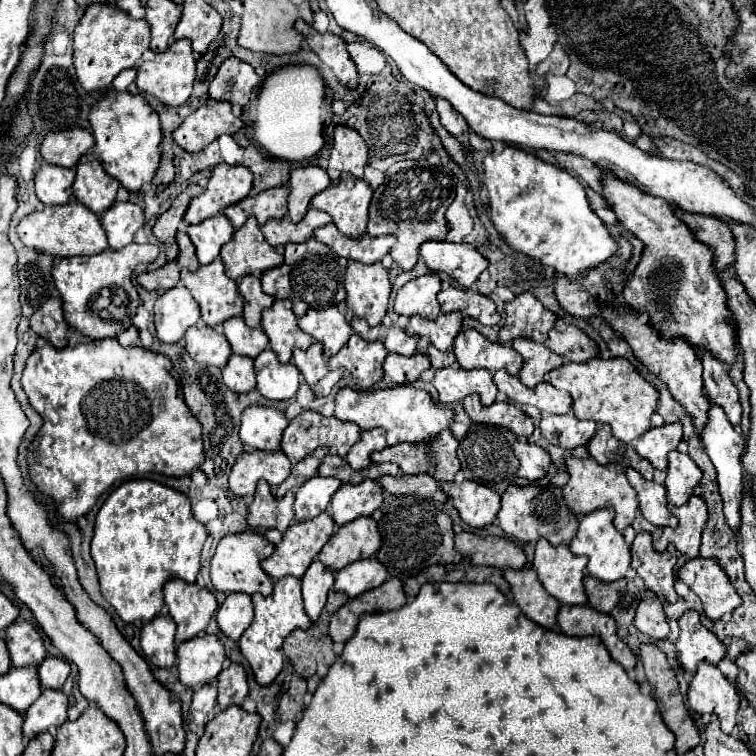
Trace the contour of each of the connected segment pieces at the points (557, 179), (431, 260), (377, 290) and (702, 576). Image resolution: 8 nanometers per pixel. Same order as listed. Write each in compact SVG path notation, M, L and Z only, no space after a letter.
M506 146L502 152L488 152L484 158L484 186L490 200L490 220L494 222L496 230L512 250L538 260L542 266L550 266L552 270L574 278L586 268L594 268L600 262L606 262L618 250L618 244L612 240L602 220L590 208L584 186L566 170L546 164L526 150Z
M428 240L420 246L420 256L426 260L426 266L432 272L444 272L464 288L470 288L478 280L480 272L488 268L488 260L472 244L466 242L450 244Z
M350 262L346 270L346 308L354 312L354 316L364 318L370 326L378 326L386 316L390 302L390 280L388 270L376 264Z
M692 558L680 570L678 578L688 584L692 592L704 602L706 616L710 620L720 620L724 614L740 606L740 596L736 594L728 574L720 570L716 558Z

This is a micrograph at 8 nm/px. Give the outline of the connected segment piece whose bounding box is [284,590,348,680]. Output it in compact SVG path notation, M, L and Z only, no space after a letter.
M328 592L328 602L320 614L320 618L308 628L308 630L294 630L284 640L284 654L288 662L292 664L294 672L300 674L300 678L308 680L316 674L318 664L332 664L334 652L332 652L332 640L328 636L328 624L330 616L348 600L346 594Z

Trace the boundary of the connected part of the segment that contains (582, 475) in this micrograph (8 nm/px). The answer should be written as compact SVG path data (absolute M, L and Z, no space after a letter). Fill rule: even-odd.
M568 456L566 458L566 470L570 474L570 480L564 486L564 500L574 514L588 514L588 512L594 512L600 508L612 508L616 512L614 526L620 532L624 532L634 522L636 510L638 510L636 492L632 490L630 482L626 480L626 472L620 464L612 462L608 466L600 466L592 458L580 460L580 458Z

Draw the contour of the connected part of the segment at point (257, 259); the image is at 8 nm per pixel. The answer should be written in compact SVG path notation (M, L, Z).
M248 218L246 224L234 232L234 238L222 246L220 256L232 280L240 280L246 274L260 276L284 260L276 248L268 246L256 218Z

